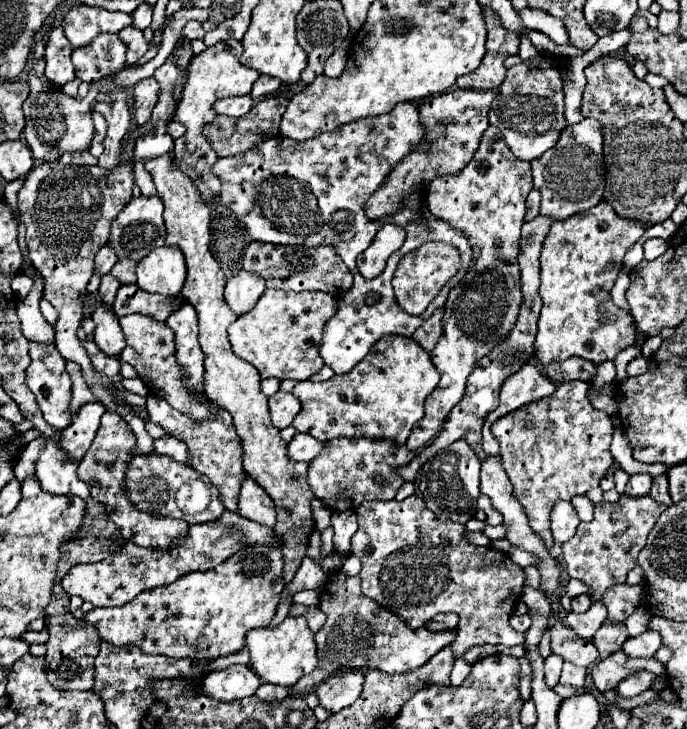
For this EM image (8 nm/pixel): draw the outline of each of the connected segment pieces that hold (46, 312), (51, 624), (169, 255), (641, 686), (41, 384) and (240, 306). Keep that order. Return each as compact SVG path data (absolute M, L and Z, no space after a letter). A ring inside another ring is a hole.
M41 298L40 310L47 322L54 327L58 318L58 313L45 298Z
M71 612L63 616L53 616L45 620L49 628L47 640L47 678L59 690L91 690L93 688L93 660L99 654L101 638L97 628L85 622L83 618L77 620Z
M161 246L137 264L137 286L145 292L177 296L185 276L185 258L173 246Z
M639 670L639 672L633 672L631 676L623 678L623 680L617 684L617 688L619 688L619 692L621 692L623 696L633 698L633 696L637 696L639 692L649 690L649 686L651 686L651 682L653 682L655 678L657 678L657 676L651 674L651 672L647 672L647 670Z
M31 342L29 348L31 354L31 366L27 368L27 386L35 394L37 406L43 412L43 418L57 430L63 430L71 424L71 410L69 410L69 400L71 400L71 378L65 370L65 360L57 352L53 344L37 344Z
M241 270L231 280L227 280L225 302L237 316L243 316L255 306L255 302L261 298L263 292L265 292L265 280L259 274Z

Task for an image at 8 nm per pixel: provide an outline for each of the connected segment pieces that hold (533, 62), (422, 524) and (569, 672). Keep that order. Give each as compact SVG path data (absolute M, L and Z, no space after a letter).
M539 54L507 70L507 78L499 88L499 96L493 100L489 110L489 124L501 130L509 150L519 160L531 162L557 144L557 138L567 124L563 112L561 70L553 58Z
M417 494L405 498L403 502L363 502L363 506L357 508L357 520L359 530L351 538L351 554L355 554L363 564L359 576L361 590L365 596L379 602L395 616L403 618L411 628L425 626L431 616L439 612L457 612L461 620L457 640L453 642L455 658L463 656L471 646L477 644L489 642L515 646L525 642L525 634L519 634L509 628L509 612L515 608L523 592L523 568L517 566L509 558L509 554L469 544L463 538L463 524L449 522L449 518L433 514L431 510L427 510L425 502L421 502Z
M565 662L563 664L563 672L561 672L561 684L571 684L571 686L577 686L581 688L583 682L585 682L585 668L581 666L573 666L571 662Z

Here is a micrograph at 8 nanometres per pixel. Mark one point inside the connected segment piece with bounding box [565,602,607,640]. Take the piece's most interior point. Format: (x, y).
(584, 625)

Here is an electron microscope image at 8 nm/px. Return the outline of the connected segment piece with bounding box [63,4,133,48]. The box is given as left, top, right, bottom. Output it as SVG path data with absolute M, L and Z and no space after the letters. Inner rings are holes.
M73 6L63 18L63 30L73 48L87 46L99 32L119 32L131 26L131 14L111 12L91 6Z

